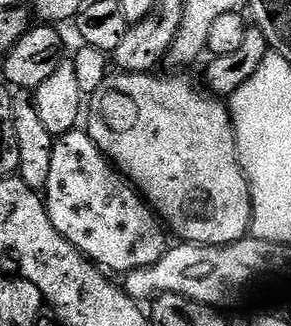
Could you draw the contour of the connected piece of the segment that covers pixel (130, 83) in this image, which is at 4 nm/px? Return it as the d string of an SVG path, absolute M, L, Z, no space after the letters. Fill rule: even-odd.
M121 71L107 76L102 88L89 98L88 116L84 121L86 132L90 134L90 138L96 143L96 147L100 147L100 151L109 159L110 164L142 194L146 204L168 226L169 232L173 236L174 233L178 236L179 242L192 245L231 245L234 241L242 240L250 232L250 221L254 217L254 208L250 198L250 184L246 181L242 164L238 158L238 144L236 143L234 124L230 118L227 102L211 95L205 88L199 87L197 89L192 78L182 77L186 75L174 75L178 77L158 76L154 73L123 73Z

